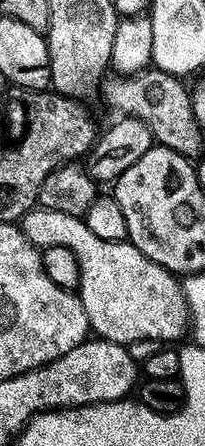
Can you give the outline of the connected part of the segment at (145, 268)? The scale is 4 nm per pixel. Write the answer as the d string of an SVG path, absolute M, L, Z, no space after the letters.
M36 206L23 215L21 221L23 233L31 239L36 248L42 250L49 246L69 246L73 254L77 254L79 263L79 286L77 295L83 303L90 331L98 339L128 344L141 338L153 338L164 342L179 342L189 328L189 317L186 298L183 296L182 283L163 265L145 258L141 250L137 250L127 240L105 242L105 238L97 238L93 230L89 230L86 219L69 214L61 214L61 210L49 210Z

